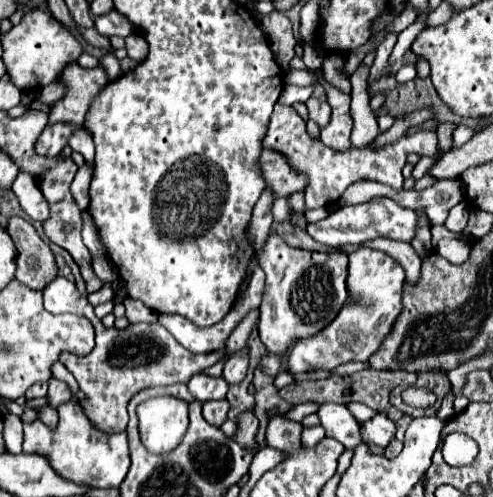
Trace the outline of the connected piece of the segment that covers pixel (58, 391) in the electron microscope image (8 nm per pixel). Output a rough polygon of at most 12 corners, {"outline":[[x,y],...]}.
{"outline":[[54,377],[48,381],[52,407],[70,401],[70,387]]}

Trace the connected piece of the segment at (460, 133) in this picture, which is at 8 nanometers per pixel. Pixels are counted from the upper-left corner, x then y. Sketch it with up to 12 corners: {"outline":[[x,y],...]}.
{"outline":[[466,125],[454,131],[454,147],[464,145],[474,133]]}

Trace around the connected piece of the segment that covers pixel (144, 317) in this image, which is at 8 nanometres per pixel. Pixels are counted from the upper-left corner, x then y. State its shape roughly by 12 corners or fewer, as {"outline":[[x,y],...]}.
{"outline":[[126,297],[130,323],[156,323],[158,315],[136,299]]}

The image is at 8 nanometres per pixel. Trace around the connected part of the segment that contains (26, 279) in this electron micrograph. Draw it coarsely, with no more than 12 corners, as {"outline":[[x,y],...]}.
{"outline":[[22,217],[8,219],[16,279],[44,289],[58,277],[50,247]]}

